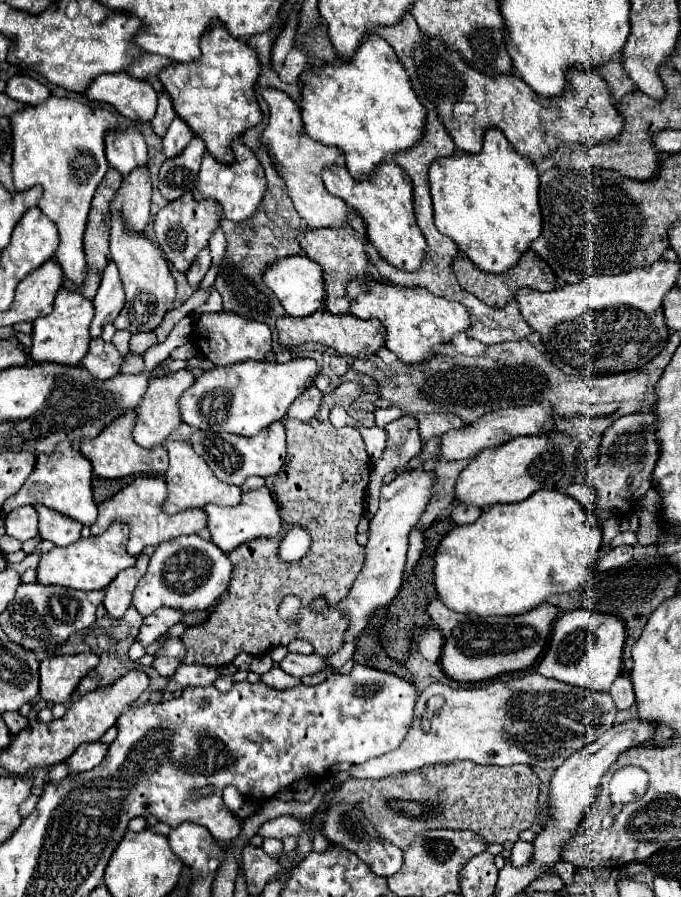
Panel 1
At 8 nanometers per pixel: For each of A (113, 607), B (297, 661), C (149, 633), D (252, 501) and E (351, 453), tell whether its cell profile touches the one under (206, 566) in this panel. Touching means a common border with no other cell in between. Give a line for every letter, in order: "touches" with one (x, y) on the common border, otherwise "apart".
A: touches (139, 580)
B: apart
C: touches (165, 607)
D: touches (217, 546)
E: touches (231, 571)

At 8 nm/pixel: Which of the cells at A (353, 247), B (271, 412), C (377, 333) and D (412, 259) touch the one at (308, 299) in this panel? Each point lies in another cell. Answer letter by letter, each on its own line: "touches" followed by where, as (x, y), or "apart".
A: touches (320, 274)
B: apart
C: touches (305, 315)
D: apart

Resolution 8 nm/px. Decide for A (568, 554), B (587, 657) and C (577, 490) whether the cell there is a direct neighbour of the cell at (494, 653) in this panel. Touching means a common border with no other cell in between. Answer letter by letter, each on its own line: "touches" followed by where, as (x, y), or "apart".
A: touches (486, 615)
B: touches (548, 638)
C: apart

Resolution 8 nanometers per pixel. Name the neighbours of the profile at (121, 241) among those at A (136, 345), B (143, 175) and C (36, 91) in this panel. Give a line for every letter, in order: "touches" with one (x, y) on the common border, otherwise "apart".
A: touches (143, 331)
B: touches (125, 221)
C: apart

